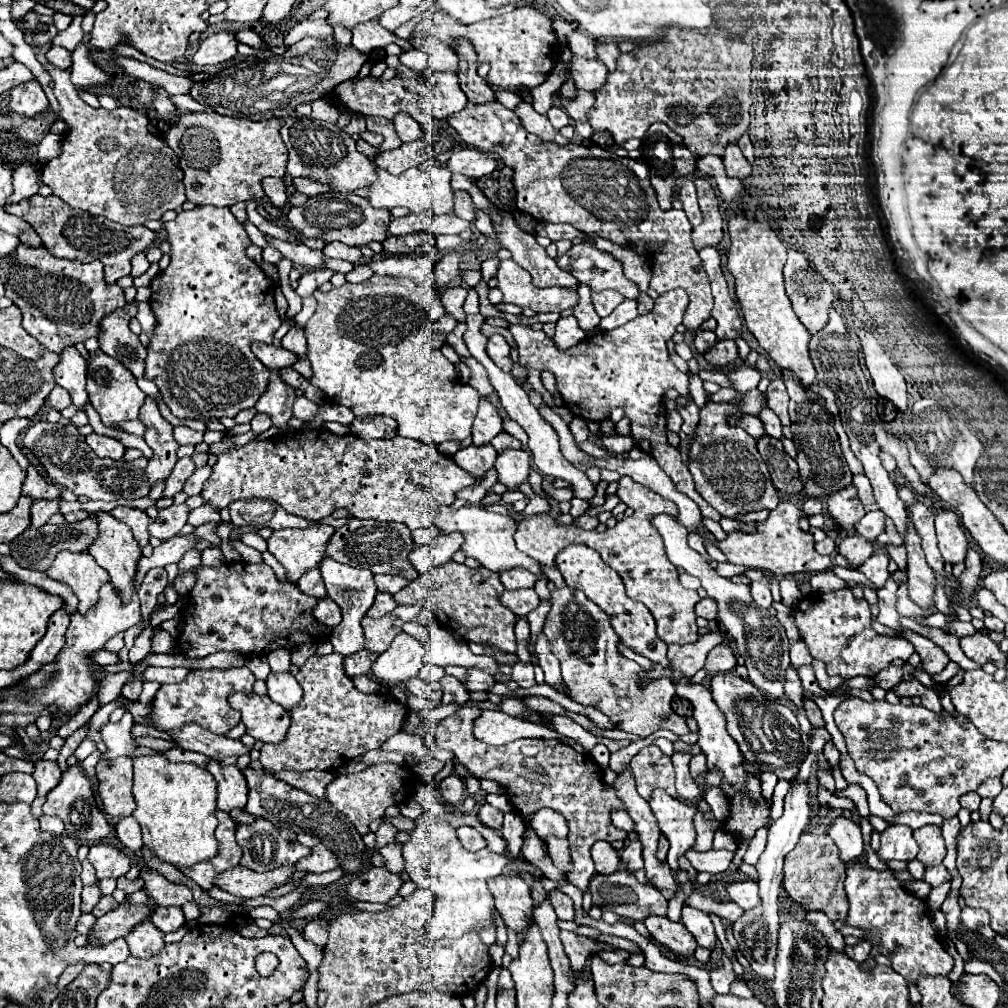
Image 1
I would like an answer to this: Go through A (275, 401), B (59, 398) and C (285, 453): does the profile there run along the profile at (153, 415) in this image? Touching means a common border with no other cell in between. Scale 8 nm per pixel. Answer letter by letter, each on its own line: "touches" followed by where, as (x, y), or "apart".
A: apart
B: apart
C: apart

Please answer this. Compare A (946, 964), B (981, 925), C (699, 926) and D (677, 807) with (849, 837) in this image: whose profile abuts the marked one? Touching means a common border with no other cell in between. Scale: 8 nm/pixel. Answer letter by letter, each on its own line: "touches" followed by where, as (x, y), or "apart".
A: touches (854, 857)
B: apart
C: apart
D: apart

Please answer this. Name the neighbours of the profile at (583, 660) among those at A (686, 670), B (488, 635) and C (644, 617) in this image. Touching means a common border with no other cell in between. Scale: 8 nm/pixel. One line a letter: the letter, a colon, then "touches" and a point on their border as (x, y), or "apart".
A: touches (658, 678)
B: apart
C: touches (598, 607)

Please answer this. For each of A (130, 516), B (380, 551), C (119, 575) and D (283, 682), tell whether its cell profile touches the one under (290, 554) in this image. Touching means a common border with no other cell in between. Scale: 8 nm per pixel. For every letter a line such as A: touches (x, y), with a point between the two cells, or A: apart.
A: apart
B: touches (328, 542)
C: apart
D: apart

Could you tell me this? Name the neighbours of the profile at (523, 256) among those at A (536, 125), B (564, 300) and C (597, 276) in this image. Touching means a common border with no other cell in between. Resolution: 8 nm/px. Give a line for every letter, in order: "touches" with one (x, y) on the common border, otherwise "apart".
A: apart
B: touches (537, 285)
C: touches (566, 271)

